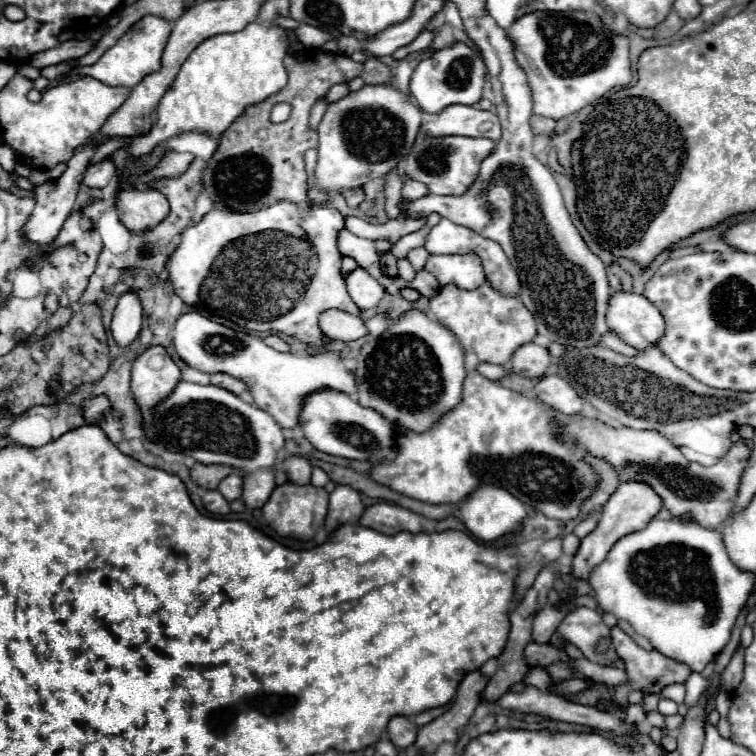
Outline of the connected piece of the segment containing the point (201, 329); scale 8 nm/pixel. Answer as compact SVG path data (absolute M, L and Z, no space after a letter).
M196 311L178 317L174 325L174 349L186 365L202 373L226 373L246 381L248 389L254 395L254 403L260 409L268 411L284 429L294 429L300 423L300 413L308 395L324 389L332 389L346 395L356 393L356 379L350 371L344 369L336 353L320 353L306 357L278 353L266 343L262 343L260 337L214 323Z

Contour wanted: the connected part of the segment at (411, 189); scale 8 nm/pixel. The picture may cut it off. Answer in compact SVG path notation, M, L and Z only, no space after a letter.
M410 177L404 179L404 187L402 187L402 197L404 199L414 201L414 199L422 199L426 195L430 195L430 191L428 191L428 187L424 183L420 183L416 179L410 179Z

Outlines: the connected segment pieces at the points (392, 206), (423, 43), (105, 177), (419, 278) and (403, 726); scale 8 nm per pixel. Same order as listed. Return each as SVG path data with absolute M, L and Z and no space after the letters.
M392 171L384 177L385 212L390 219L398 217L398 199L400 199L400 173Z
M422 31L410 45L400 47L400 49L394 53L394 57L396 57L396 59L404 59L404 57L410 55L410 53L424 51L424 49L428 49L428 47L432 45L432 41L434 41L434 33L432 33L432 31Z
M104 159L102 163L90 165L86 173L82 175L82 183L88 187L104 187L110 179L116 177L116 167L110 159Z
M424 269L416 273L416 279L410 283L410 287L418 289L418 291L420 291L424 297L428 297L428 299L436 297L438 291L442 289L442 285L438 283L438 279L436 279L434 275L430 275L428 271L424 271Z
M392 717L388 723L388 737L396 749L408 749L416 743L418 727L408 717Z

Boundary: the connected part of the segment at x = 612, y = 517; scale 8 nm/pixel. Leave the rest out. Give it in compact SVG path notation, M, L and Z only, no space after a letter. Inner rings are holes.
M622 481L618 491L606 503L598 527L588 537L582 539L580 549L578 549L576 557L574 557L574 571L572 571L572 575L586 579L588 571L592 571L592 567L596 567L598 563L602 563L606 559L606 553L614 547L614 543L618 539L622 539L624 535L628 535L632 531L644 529L650 523L650 519L656 517L656 513L660 509L662 509L662 499L648 483L644 483L644 481Z

